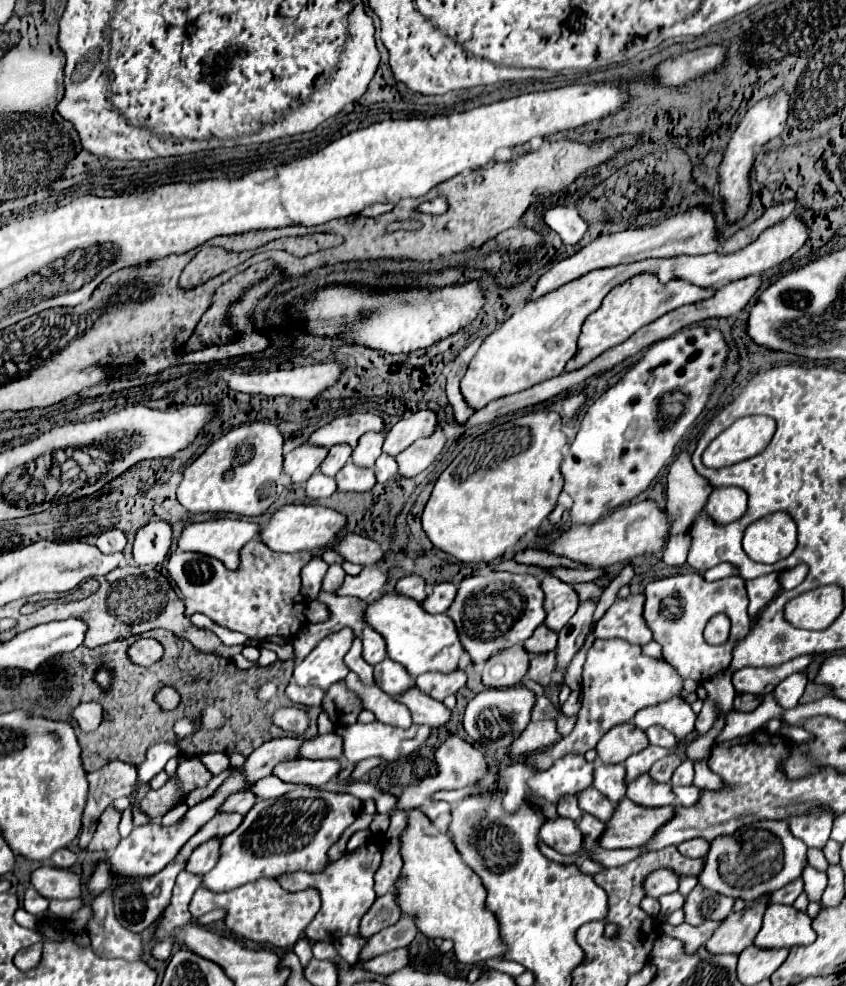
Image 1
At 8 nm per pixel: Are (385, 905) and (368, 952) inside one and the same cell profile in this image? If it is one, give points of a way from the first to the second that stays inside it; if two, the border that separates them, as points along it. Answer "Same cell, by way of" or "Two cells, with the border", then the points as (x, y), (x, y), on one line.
Two cells, with the border (369, 939), (389, 925), (395, 924), (403, 913)

